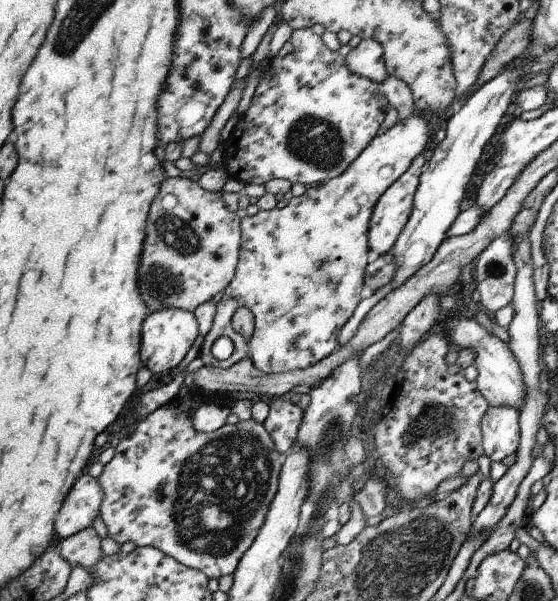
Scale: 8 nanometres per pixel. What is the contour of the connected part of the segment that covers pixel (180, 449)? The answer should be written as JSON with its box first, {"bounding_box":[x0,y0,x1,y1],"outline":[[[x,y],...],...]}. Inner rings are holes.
{"bounding_box":[99,400,286,580],"outline":[[[172,400],[169,403],[165,403],[163,407],[155,409],[143,421],[135,422],[129,427],[125,427],[125,429],[121,429],[119,439],[114,457],[104,465],[103,472],[99,475],[103,490],[101,519],[103,519],[103,523],[107,527],[108,536],[121,545],[127,541],[132,541],[137,547],[149,546],[159,549],[165,555],[181,561],[183,565],[202,571],[209,579],[218,580],[219,577],[234,573],[239,560],[247,549],[251,547],[253,540],[259,533],[259,529],[261,529],[261,525],[263,525],[263,521],[265,521],[269,505],[271,505],[271,501],[273,501],[273,497],[277,493],[279,473],[286,457],[281,453],[277,453],[275,443],[267,433],[267,429],[263,427],[263,423],[257,423],[255,419],[250,418],[249,420],[240,420],[235,425],[225,424],[217,431],[201,433],[201,431],[195,431],[192,417],[177,407]]]}

